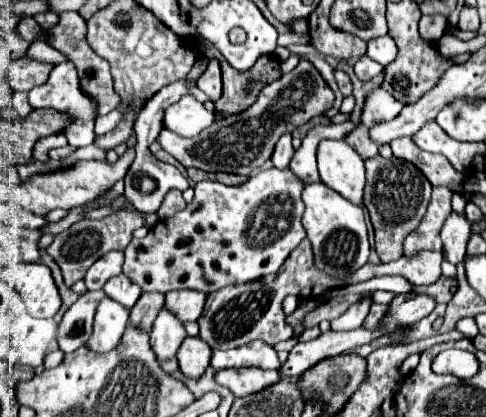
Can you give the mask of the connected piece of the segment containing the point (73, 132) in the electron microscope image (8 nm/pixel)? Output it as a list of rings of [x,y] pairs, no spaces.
[[[71,61],[55,65],[49,79],[43,85],[37,85],[37,89],[29,91],[29,103],[33,109],[51,107],[51,109],[57,109],[57,111],[63,111],[69,115],[69,125],[63,129],[63,135],[67,137],[71,147],[85,147],[91,143],[91,133],[93,133],[93,125],[95,125],[95,115],[97,115],[97,103],[93,97],[89,97],[85,91],[81,91],[77,69]]]

